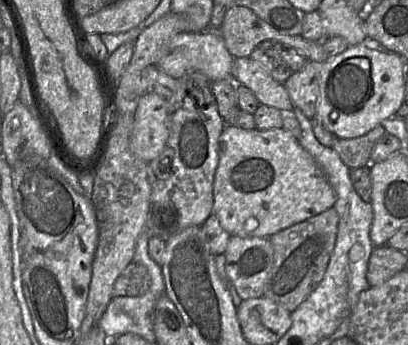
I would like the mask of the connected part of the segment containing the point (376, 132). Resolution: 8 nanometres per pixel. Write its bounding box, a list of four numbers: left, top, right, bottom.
[332,125,385,169]

